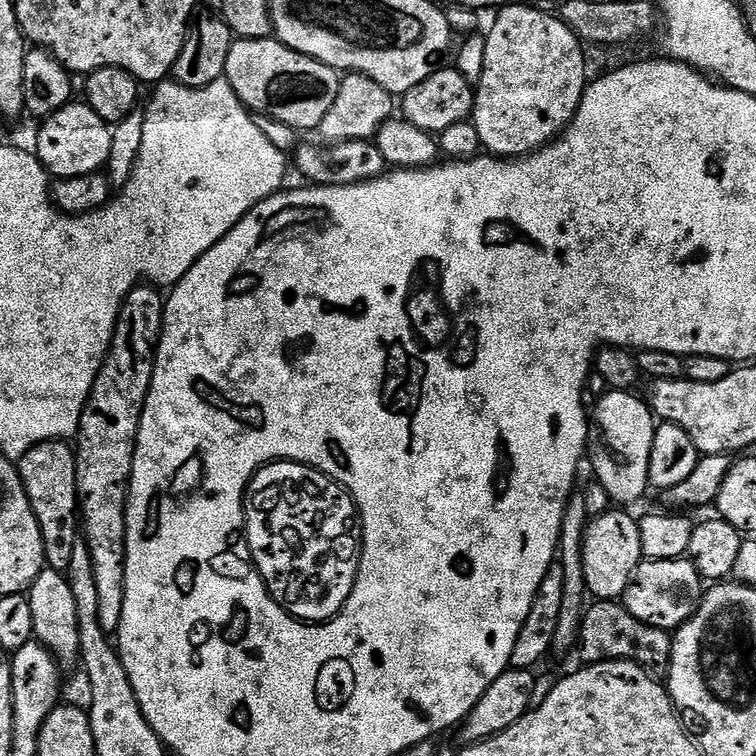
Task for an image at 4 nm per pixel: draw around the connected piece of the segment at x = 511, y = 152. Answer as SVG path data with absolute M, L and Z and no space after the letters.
M508 2L495 13L495 16L496 21L493 22L492 29L487 30L485 35L485 68L482 70L480 83L475 85L474 88L476 104L472 107L470 122L478 130L478 138L485 153L501 158L519 158L528 156L532 152L537 152L539 148L545 148L546 145L551 144L568 127L568 123L574 118L574 114L584 97L586 81L589 79L588 68L584 65L584 51L586 51L586 48L582 41L576 37L574 30L570 30L570 26L566 26L566 22L554 18L550 13L540 9L539 6L532 5L531 8L528 4L512 4L512 2Z

